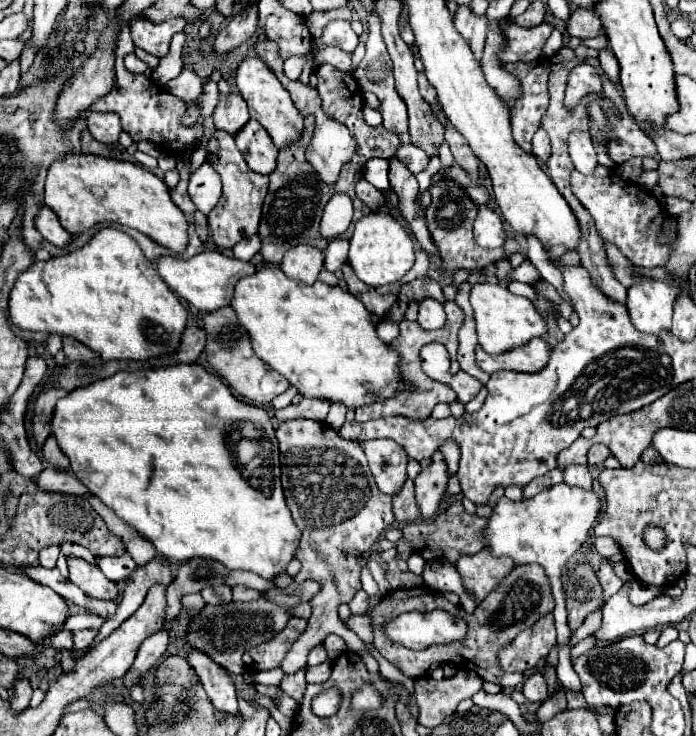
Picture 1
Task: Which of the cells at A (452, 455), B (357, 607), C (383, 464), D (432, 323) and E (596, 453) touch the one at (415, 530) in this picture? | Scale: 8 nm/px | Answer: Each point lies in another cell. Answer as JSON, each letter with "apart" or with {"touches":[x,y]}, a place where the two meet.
{"A":"apart","B":"apart","C":"apart","D":"apart","E":"apart"}

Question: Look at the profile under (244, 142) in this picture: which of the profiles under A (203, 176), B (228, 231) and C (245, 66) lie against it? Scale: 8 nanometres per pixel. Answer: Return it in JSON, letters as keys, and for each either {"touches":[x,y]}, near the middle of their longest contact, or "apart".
{"A":"apart","B":{"touches":[246,161]},"C":{"touches":[266,132]}}

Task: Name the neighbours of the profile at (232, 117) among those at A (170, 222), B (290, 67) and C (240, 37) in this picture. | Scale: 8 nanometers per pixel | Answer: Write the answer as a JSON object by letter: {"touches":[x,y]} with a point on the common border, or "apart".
{"A":"apart","B":"apart","C":"apart"}

